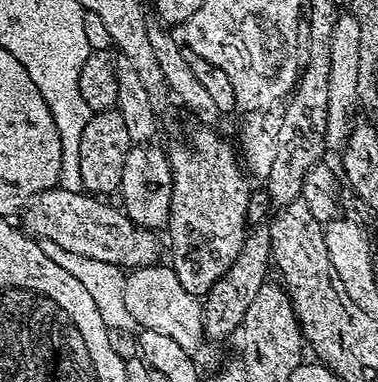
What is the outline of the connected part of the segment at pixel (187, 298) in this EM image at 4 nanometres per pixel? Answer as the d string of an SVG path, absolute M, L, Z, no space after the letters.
M154 264L138 266L125 279L123 288L123 304L127 304L131 316L135 316L141 330L163 332L163 336L171 336L176 340L183 352L199 356L202 363L213 358L213 350L205 346L207 331L205 329L205 311L203 302L198 295L187 292L183 284L179 284L179 276L175 276L172 265Z

